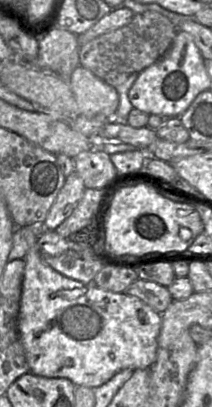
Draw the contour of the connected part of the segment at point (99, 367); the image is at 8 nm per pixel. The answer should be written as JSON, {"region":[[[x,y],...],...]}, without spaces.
{"region":[[[37,245],[29,247],[25,257],[17,330],[30,372],[50,378],[67,378],[75,386],[96,388],[124,369],[149,369],[156,361],[161,313],[126,292],[114,293],[70,279],[41,259]]]}

